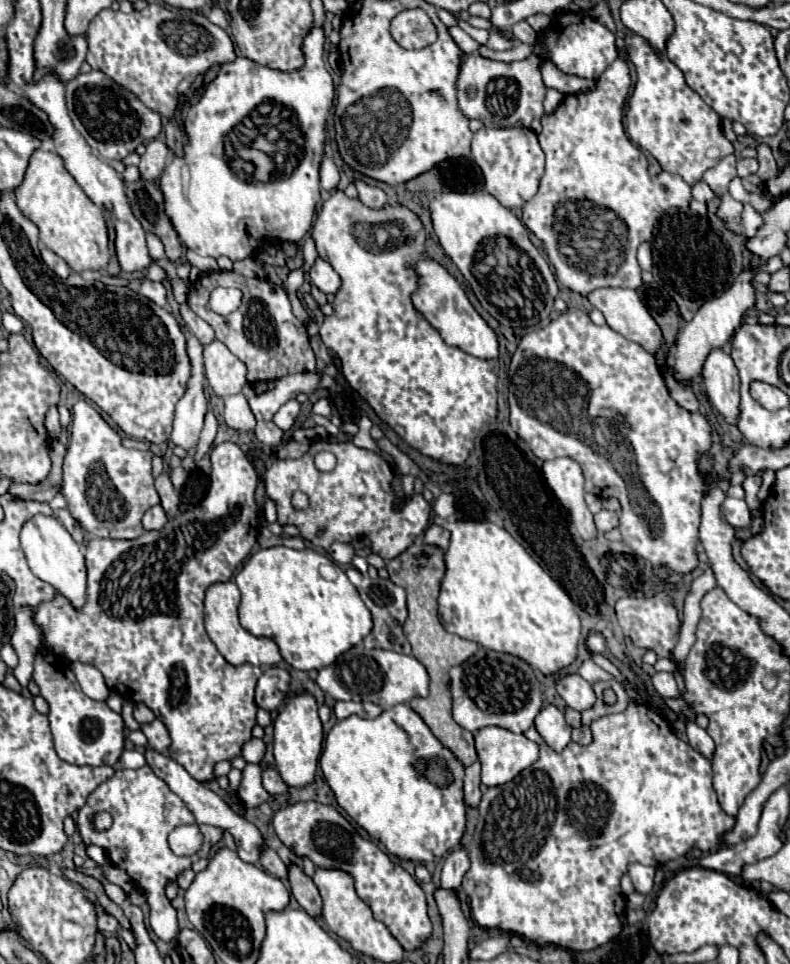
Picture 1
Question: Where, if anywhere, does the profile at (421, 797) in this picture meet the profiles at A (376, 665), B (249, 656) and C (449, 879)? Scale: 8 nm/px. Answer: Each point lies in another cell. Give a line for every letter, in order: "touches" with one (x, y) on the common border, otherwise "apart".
A: touches (395, 704)
B: apart
C: touches (451, 851)

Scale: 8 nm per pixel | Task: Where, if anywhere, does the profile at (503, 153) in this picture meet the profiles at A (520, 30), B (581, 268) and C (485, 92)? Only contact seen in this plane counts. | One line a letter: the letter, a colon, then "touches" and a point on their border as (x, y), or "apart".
A: apart
B: touches (543, 171)
C: touches (506, 126)

